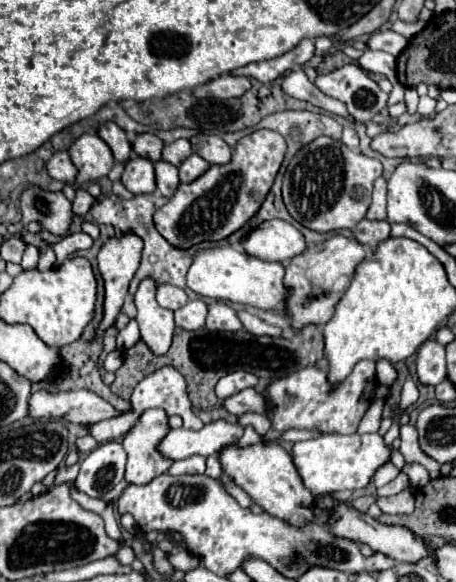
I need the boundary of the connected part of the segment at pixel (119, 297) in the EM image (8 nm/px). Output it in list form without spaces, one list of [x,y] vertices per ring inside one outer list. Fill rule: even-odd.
[[[128,233],[120,239],[108,239],[108,243],[102,245],[100,253],[98,253],[98,271],[104,279],[104,317],[96,329],[96,339],[100,339],[106,329],[116,321],[116,315],[120,313],[122,305],[124,305],[124,299],[128,295],[128,285],[140,265],[140,251],[142,251],[142,241],[140,237]]]

